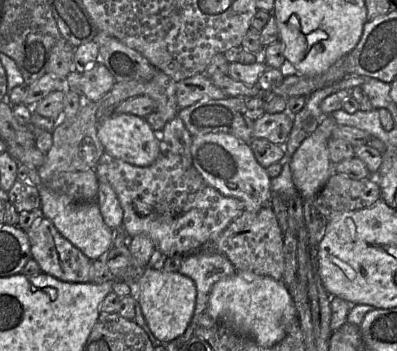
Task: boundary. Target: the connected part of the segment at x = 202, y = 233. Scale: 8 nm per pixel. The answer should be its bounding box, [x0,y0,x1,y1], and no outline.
[94,151,245,256]

